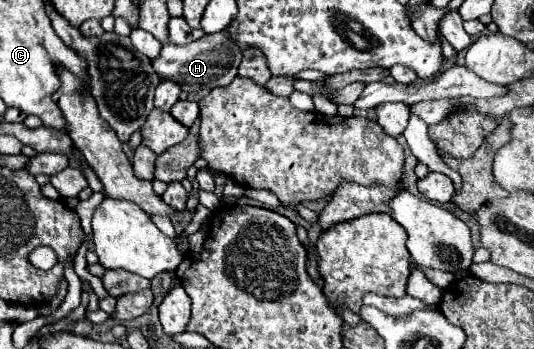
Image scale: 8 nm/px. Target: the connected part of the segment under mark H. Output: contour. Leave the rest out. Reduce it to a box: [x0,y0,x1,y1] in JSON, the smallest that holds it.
[151,32,241,92]

